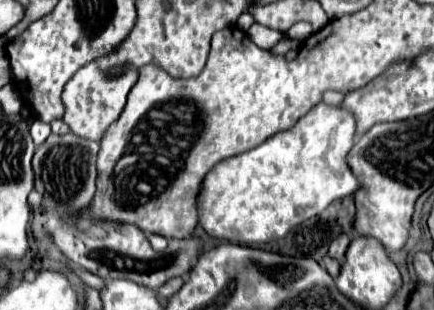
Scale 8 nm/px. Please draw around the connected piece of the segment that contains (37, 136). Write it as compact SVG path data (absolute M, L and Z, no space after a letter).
M39 119L33 121L33 125L31 125L31 137L33 137L35 145L41 145L41 141L45 141L45 137L49 137L49 133L51 133L51 127L47 123L43 123Z

